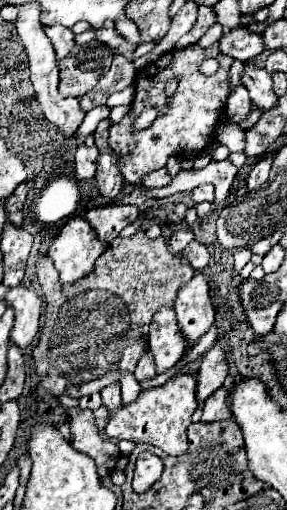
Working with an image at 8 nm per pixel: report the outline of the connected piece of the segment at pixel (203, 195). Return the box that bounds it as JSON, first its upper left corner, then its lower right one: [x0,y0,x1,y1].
[192,184,214,202]

